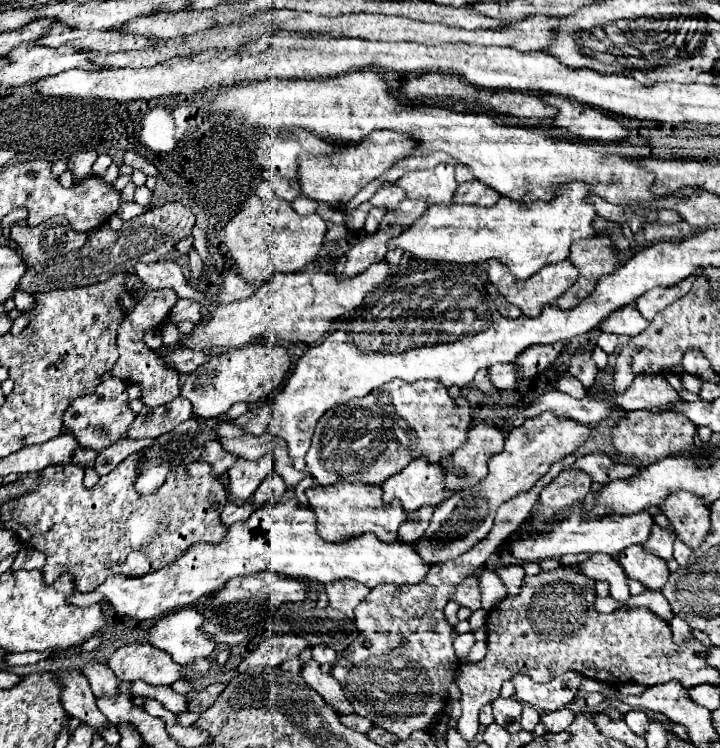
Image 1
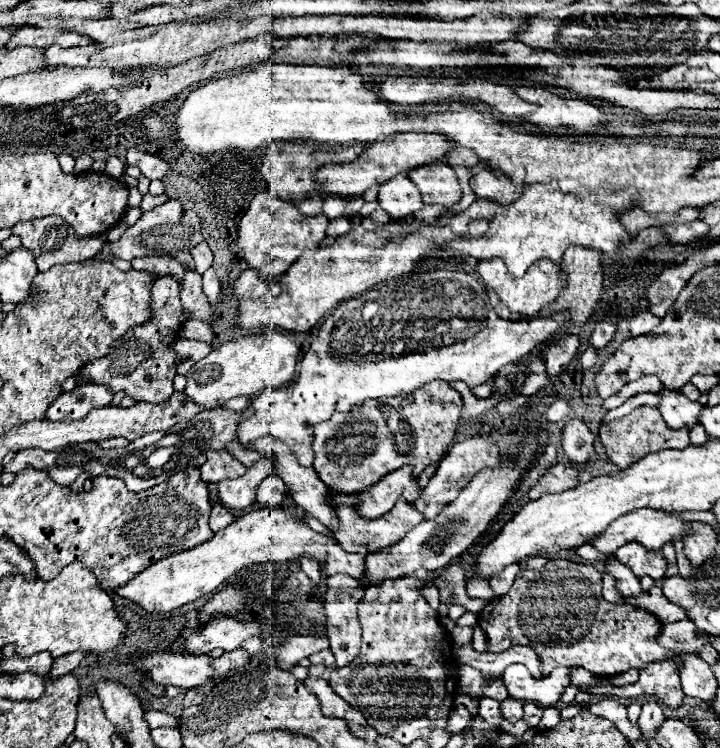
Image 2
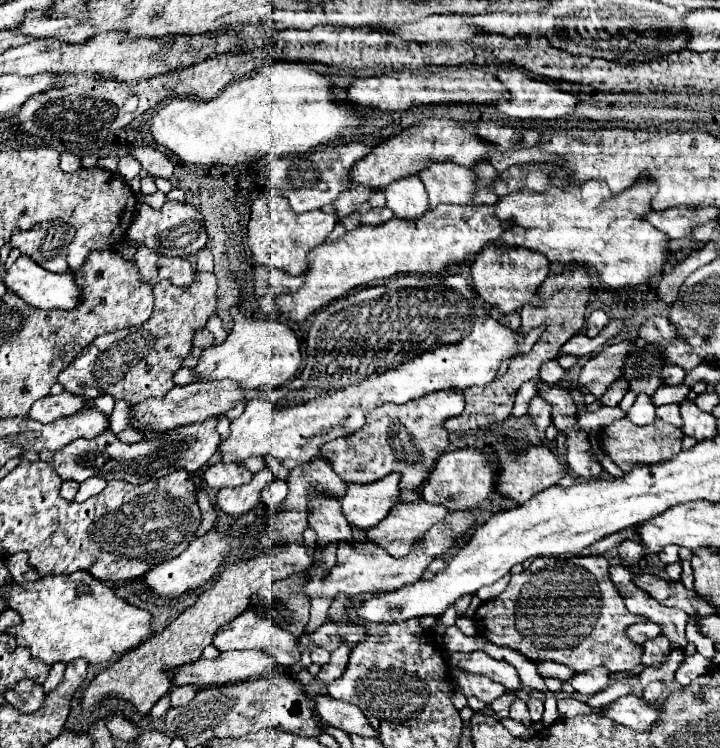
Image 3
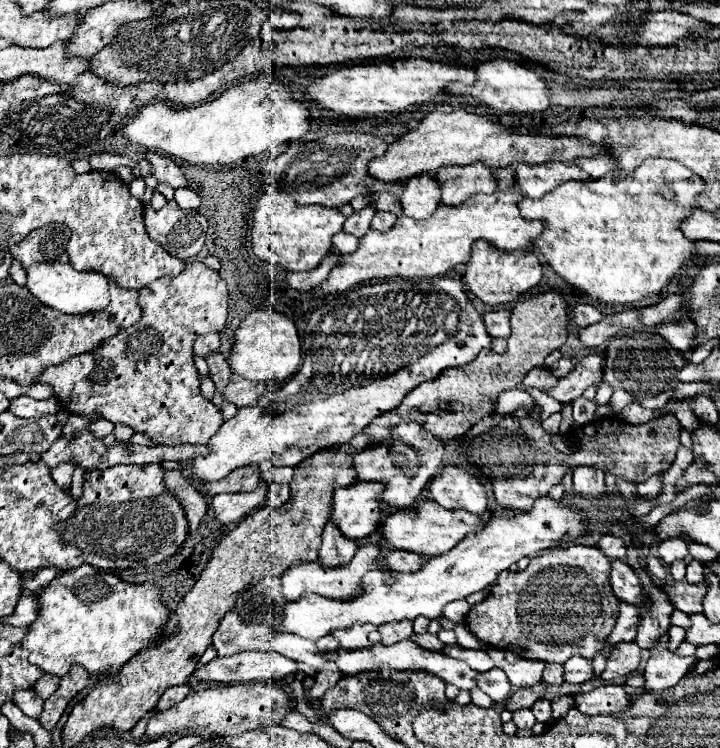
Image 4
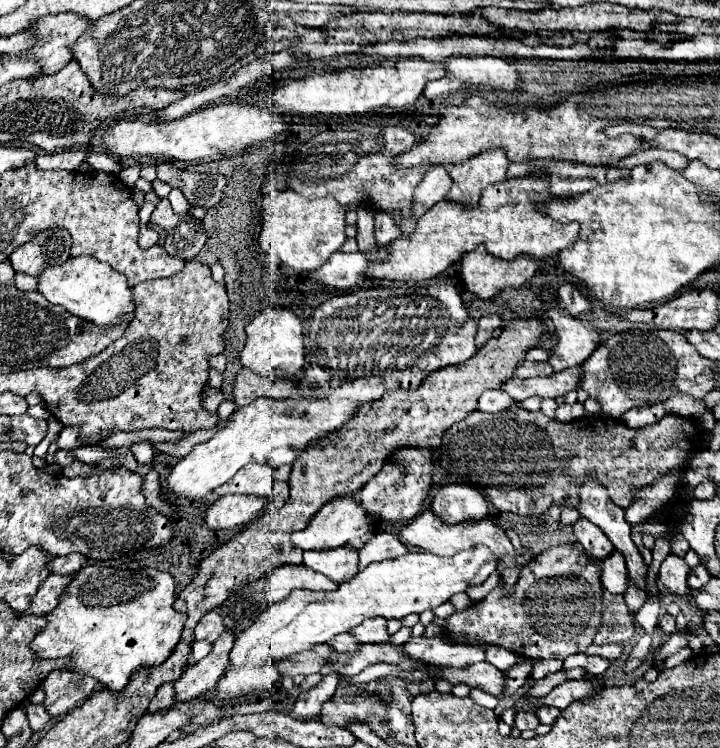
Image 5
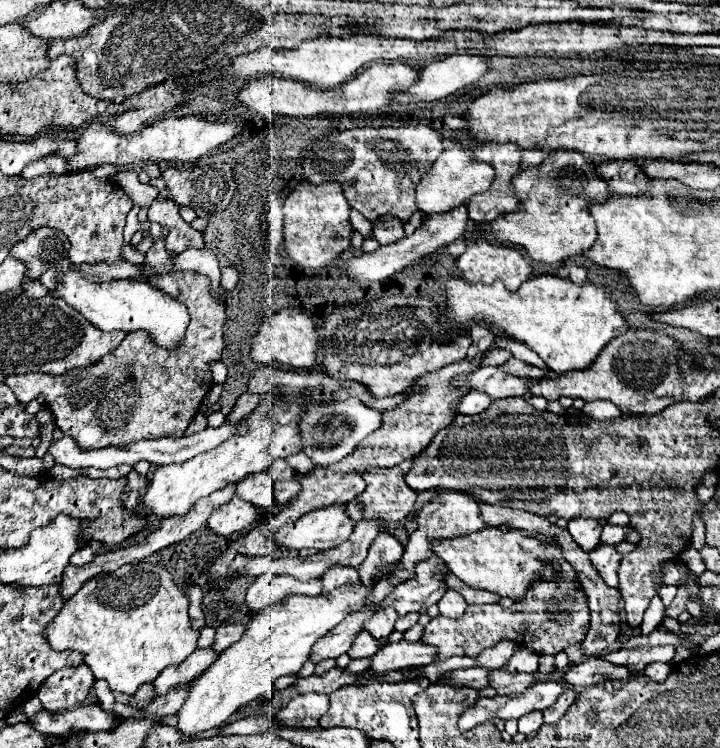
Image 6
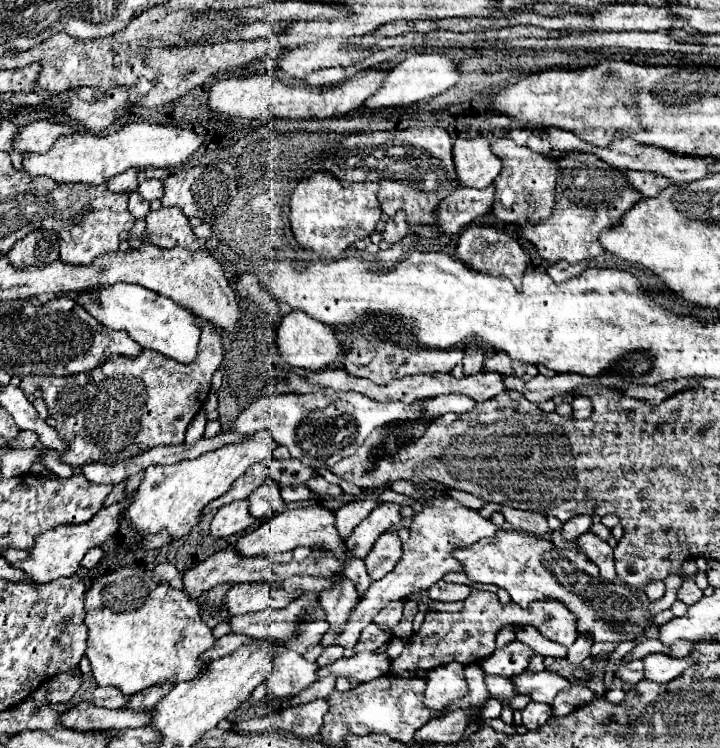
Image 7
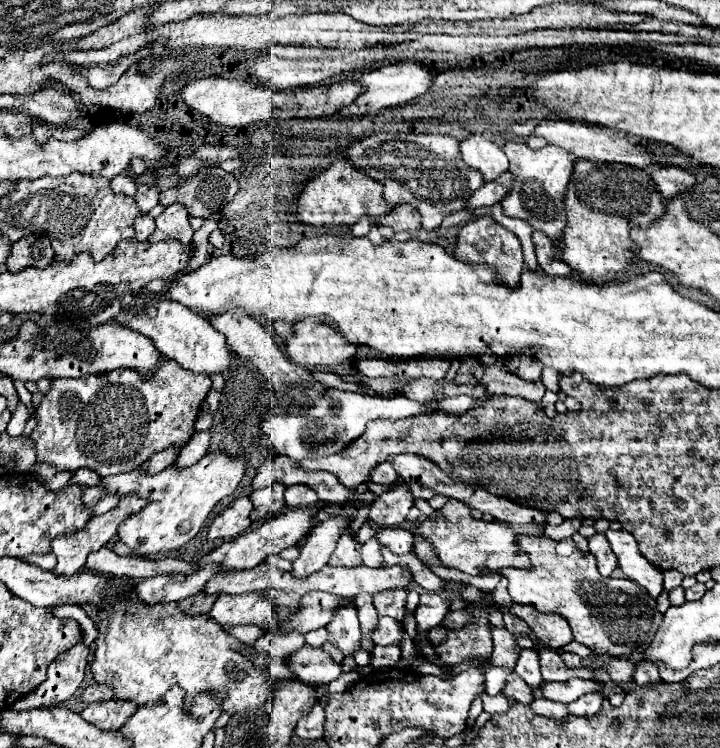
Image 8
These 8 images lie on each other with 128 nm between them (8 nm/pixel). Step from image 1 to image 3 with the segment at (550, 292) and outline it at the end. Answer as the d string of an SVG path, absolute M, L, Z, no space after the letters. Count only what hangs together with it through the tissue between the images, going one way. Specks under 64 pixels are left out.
M486 244L480 254L476 256L476 262L472 264L472 282L476 292L492 306L496 306L500 312L510 314L520 310L522 306L540 306L542 300L538 298L536 290L544 282L544 278L550 272L550 260L544 254L536 254L524 248L518 250L500 250L496 244Z

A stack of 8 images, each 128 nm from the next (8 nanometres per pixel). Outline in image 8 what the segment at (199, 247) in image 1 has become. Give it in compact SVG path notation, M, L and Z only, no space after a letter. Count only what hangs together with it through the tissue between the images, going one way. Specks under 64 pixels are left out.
M312 320L294 324L294 334L286 340L284 348L286 356L302 368L342 364L354 358L358 350L358 346L344 340L336 330Z

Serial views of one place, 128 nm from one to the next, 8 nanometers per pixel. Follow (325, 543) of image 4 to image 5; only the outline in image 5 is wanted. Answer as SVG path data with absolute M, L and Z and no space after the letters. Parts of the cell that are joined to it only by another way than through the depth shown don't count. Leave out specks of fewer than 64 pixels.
M350 546L334 550L310 550L303 552L303 564L334 582L344 582L358 572L358 552Z

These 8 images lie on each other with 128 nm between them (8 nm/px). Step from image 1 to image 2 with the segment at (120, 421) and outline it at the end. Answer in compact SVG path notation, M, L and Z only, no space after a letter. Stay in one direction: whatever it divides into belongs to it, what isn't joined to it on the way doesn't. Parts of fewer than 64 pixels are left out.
M84 384L64 392L48 408L46 420L82 420L94 408L112 406L114 392L104 384Z

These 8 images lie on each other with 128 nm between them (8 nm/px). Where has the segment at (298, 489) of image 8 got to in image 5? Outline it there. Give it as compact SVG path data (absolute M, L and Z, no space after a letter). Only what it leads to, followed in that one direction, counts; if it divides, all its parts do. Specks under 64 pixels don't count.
M274 482L270 502L272 502L276 508L280 508L280 506L288 500L288 496L290 496L290 486L288 486L288 482Z

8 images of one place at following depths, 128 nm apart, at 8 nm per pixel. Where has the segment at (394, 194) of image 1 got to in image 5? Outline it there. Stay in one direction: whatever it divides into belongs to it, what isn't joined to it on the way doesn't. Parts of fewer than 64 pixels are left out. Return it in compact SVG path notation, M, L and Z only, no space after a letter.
M430 166L430 170L422 176L422 182L416 186L412 196L412 216L420 218L428 212L436 202L444 200L452 186L452 178L448 176L444 166Z

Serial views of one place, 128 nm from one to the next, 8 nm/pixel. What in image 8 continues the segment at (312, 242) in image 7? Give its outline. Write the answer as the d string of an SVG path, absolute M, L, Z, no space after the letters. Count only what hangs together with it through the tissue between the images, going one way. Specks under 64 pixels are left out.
M338 160L334 162L328 170L320 172L316 178L312 178L306 188L302 190L300 198L298 198L298 208L296 208L296 214L298 214L298 220L302 224L310 224L310 226L354 226L362 216L382 216L382 214L388 214L388 206L386 200L382 198L382 184L378 184L376 180L370 180L364 172L356 170L352 164L344 162L344 160Z

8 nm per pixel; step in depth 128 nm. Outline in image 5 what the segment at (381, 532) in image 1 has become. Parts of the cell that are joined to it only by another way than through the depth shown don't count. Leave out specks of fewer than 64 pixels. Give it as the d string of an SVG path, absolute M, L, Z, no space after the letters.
M424 510L420 516L416 516L412 522L404 524L400 528L400 536L410 544L410 546L416 546L416 548L422 548L422 550L428 550L436 556L454 556L456 550L468 550L468 548L474 548L476 544L484 544L488 546L494 554L500 556L500 566L498 566L498 572L506 570L506 568L512 568L512 566L526 566L528 560L532 560L532 552L524 552L524 556L516 556L514 554L514 548L506 536L506 532L496 524L492 522L490 518L484 518L484 520L464 520L464 524L444 524L432 510Z

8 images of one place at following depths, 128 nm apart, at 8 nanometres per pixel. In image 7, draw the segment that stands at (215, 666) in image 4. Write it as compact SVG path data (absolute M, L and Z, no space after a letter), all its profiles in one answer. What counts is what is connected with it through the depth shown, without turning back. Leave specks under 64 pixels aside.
M432 498L428 500L420 512L412 518L410 524L410 538L408 542L404 542L402 546L402 558L398 560L396 568L392 572L388 572L382 580L376 580L370 584L370 588L364 592L364 596L358 600L358 604L352 608L352 614L348 616L346 624L340 628L330 628L320 646L342 646L342 648L354 648L354 644L360 638L360 632L366 624L370 624L374 620L374 616L382 610L382 606L390 600L404 600L406 596L414 594L414 592L422 592L428 590L432 584L436 584L444 574L448 572L460 572L462 566L460 562L452 556L456 548L468 548L470 544L474 544L480 538L492 538L496 534L496 526L480 516L480 512L462 506L460 502L452 500L452 498Z

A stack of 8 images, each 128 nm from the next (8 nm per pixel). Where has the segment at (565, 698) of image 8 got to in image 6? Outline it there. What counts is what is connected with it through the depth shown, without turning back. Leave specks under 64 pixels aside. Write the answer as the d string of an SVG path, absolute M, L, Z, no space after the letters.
M490 670L488 672L488 682L490 686L500 694L500 696L510 696L510 694L522 694L534 684L532 674L506 674L504 670Z

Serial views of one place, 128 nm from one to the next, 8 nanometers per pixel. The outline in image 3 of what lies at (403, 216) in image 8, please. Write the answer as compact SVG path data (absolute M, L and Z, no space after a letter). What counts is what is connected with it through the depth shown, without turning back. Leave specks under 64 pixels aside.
M384 206L384 208L372 208L370 212L362 214L360 222L366 224L366 226L378 226L378 224L384 224L388 218L392 218L394 214Z

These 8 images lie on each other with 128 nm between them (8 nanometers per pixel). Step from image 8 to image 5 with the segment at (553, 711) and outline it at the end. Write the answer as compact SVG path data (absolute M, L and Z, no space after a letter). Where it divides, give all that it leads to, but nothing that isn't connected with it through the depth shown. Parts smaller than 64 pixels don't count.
M518 712L516 714L516 718L514 718L514 726L520 730L520 732L524 732L524 730L534 730L534 728L538 728L538 718L536 718L536 714L534 712Z

